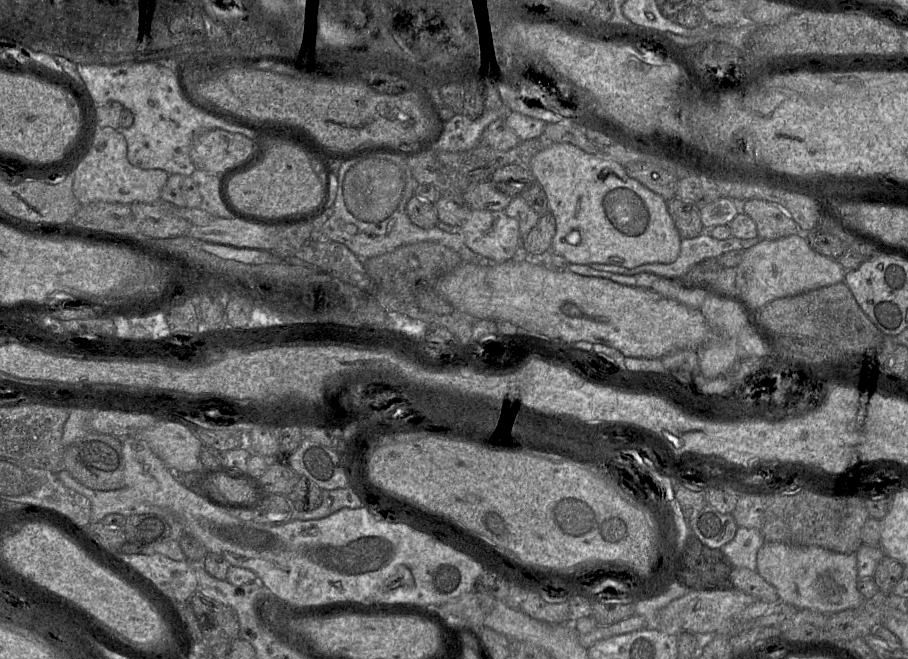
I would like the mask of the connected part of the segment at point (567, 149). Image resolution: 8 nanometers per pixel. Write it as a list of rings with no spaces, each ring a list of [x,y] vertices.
[[[565,142],[547,143],[547,145],[538,153],[536,153],[530,162],[530,170],[535,178],[535,181],[544,190],[549,212],[555,218],[556,230],[551,243],[551,251],[564,257],[568,264],[589,264],[589,263],[603,263],[614,264],[626,268],[634,268],[643,264],[649,263],[672,263],[674,262],[680,252],[681,237],[675,227],[673,219],[667,210],[667,201],[660,195],[652,192],[640,182],[630,178],[625,172],[624,166],[610,159],[601,159],[595,155],[586,153],[580,148]]]

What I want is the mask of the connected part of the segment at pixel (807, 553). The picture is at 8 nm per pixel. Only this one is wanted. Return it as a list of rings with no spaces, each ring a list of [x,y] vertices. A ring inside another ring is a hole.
[[[765,543],[757,553],[756,557],[756,571],[758,574],[770,585],[772,585],[778,595],[778,600],[791,604],[798,609],[814,610],[823,614],[833,614],[850,608],[857,608],[864,602],[864,597],[857,589],[858,573],[857,573],[857,556],[856,553],[838,553],[830,551],[816,545],[792,545],[786,543]]]

